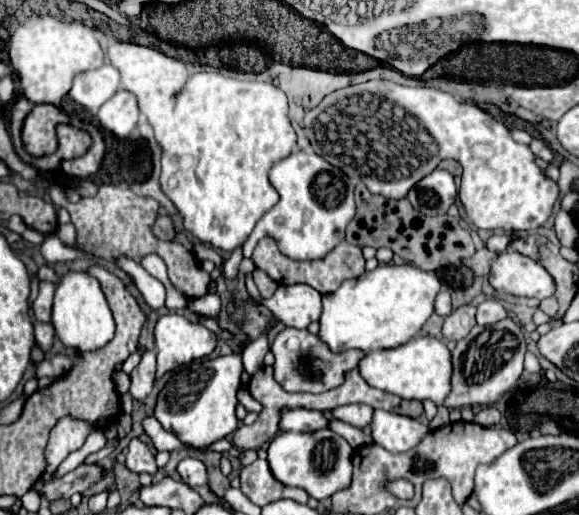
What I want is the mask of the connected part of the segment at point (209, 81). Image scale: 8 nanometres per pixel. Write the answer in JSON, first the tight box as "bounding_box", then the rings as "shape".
{"bounding_box":[107,42,297,252],"shape":[[[129,42],[111,44],[107,58],[121,72],[121,88],[137,96],[139,108],[135,128],[127,138],[120,139],[140,139],[146,142],[149,150],[159,150],[161,190],[183,216],[185,230],[217,250],[233,252],[249,238],[259,218],[277,204],[277,192],[269,182],[269,170],[291,154],[297,140],[287,116],[287,96],[267,82],[235,80],[229,76],[231,70],[228,68],[177,62],[159,50]]]}

